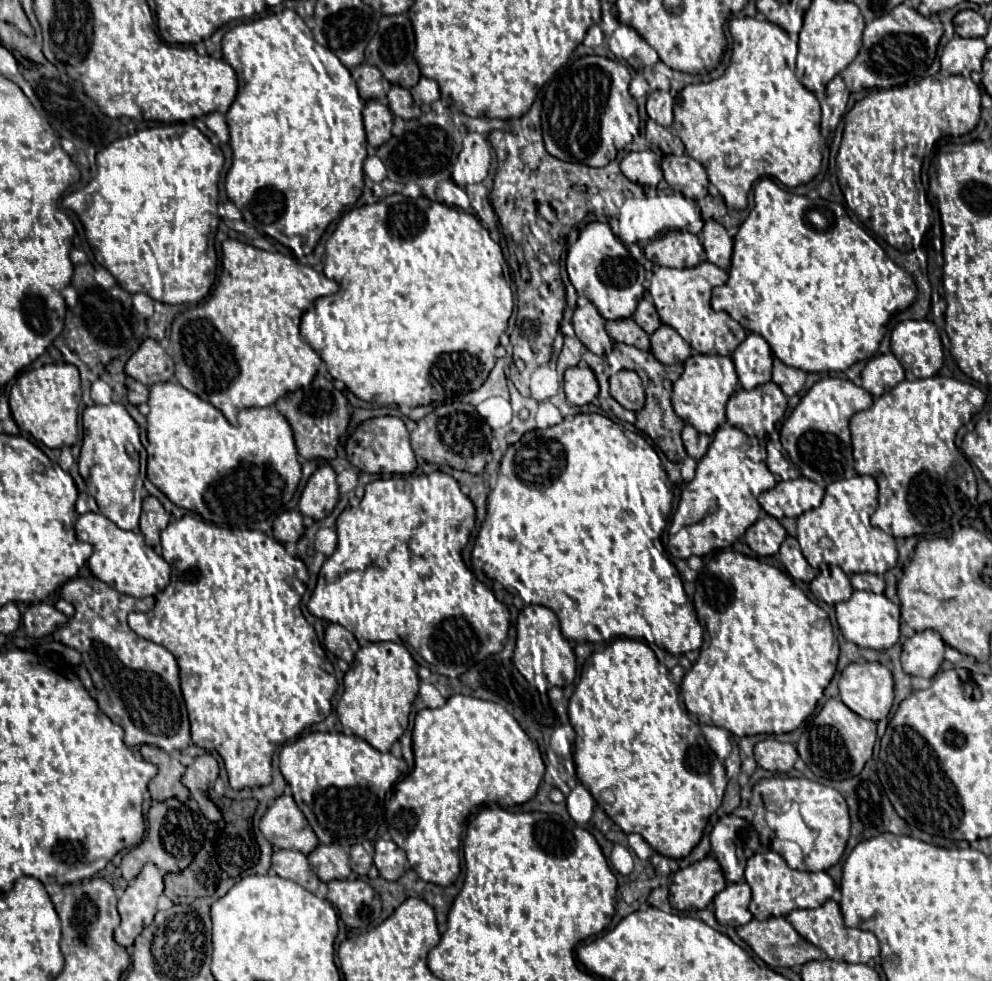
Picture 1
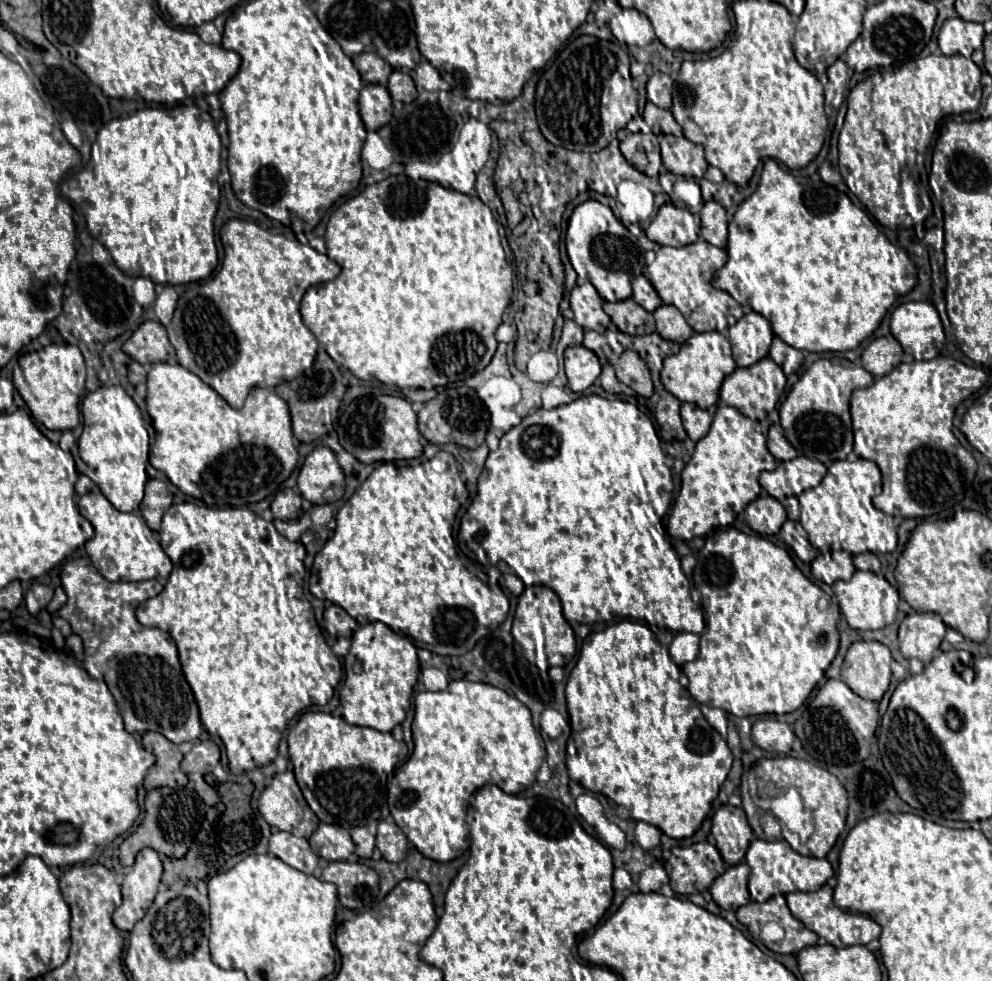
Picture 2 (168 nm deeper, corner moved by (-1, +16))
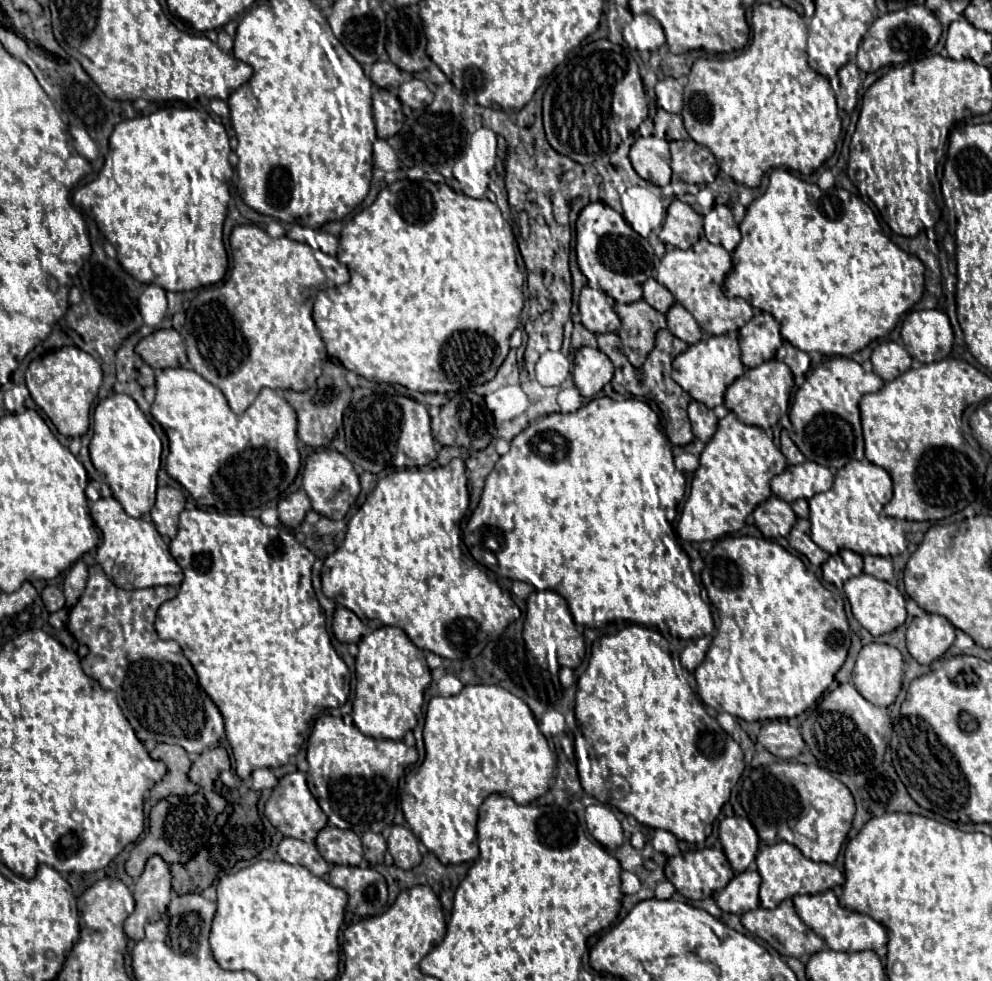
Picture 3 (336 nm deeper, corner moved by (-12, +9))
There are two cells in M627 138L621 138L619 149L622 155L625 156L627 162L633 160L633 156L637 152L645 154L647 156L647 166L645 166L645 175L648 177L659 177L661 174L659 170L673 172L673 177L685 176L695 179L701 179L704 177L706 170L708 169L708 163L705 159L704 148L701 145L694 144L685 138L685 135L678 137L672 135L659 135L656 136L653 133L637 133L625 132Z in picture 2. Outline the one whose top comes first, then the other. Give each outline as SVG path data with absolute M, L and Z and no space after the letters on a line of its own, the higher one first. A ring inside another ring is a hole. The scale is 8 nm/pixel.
M625 132L627 138L621 138L619 149L622 155L625 156L627 162L633 160L633 156L637 152L647 156L647 166L645 166L645 175L648 177L659 177L662 172L662 158L660 153L660 144L658 136L653 133L637 133Z
M659 135L662 167L666 171L673 172L673 177L685 176L695 179L704 177L708 169L704 148L694 144L685 138L672 135Z

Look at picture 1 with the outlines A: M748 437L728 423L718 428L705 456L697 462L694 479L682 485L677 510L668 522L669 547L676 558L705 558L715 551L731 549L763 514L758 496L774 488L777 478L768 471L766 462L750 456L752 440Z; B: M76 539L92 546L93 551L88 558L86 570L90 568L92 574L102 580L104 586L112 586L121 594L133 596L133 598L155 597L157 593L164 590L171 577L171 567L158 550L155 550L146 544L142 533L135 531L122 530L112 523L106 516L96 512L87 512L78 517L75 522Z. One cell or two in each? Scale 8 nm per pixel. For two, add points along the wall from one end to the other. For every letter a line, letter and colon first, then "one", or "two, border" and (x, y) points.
A: one
B: one

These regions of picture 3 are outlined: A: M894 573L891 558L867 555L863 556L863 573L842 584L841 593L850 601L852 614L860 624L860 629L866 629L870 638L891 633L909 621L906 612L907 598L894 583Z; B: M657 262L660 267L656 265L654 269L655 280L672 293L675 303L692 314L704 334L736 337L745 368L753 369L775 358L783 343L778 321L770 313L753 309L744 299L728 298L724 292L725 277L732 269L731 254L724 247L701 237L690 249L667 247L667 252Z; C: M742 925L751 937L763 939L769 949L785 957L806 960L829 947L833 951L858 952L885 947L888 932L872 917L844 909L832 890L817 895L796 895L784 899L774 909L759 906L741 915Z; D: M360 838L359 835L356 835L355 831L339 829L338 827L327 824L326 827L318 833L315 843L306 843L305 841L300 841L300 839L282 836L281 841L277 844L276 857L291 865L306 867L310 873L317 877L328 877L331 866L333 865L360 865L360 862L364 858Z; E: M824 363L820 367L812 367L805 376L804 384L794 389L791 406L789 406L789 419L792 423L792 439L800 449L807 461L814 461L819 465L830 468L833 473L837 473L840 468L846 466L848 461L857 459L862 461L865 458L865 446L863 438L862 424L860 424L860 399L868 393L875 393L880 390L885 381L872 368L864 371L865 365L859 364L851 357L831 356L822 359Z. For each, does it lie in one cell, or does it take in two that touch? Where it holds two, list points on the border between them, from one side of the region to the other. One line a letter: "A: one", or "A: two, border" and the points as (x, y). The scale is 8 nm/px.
A: two, border (863, 572), (878, 578), (893, 583)
B: two, border (754, 309), (752, 316), (738, 330), (736, 336)
C: two, border (793, 898), (795, 913), (823, 940), (826, 946)
D: two, border (315, 843), (317, 851), (331, 865)
E: one

